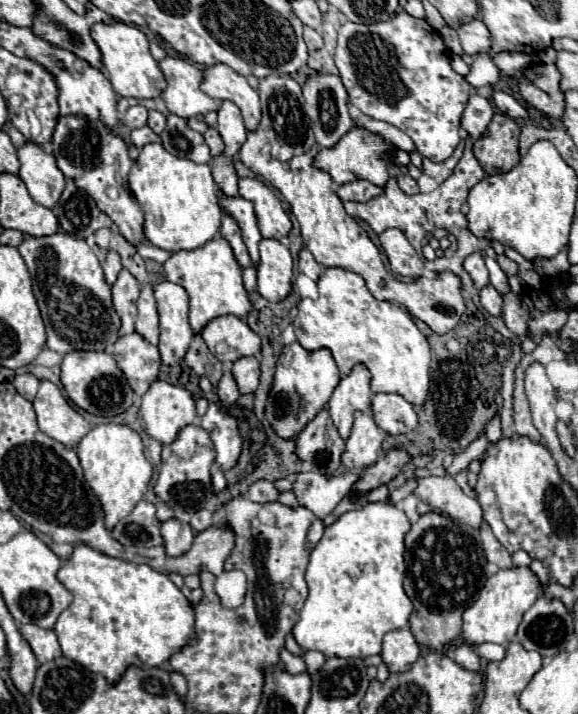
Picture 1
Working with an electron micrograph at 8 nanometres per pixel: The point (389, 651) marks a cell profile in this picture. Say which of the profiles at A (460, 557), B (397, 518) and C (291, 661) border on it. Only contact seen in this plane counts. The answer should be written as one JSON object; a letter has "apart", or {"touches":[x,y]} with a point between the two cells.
{"A":{"touches":[414,638]},"B":{"touches":[386,633]},"C":"apart"}

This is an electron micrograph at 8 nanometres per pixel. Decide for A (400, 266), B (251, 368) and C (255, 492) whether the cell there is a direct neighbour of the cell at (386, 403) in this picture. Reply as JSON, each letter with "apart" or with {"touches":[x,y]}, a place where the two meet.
{"A":"apart","B":"apart","C":"apart"}

